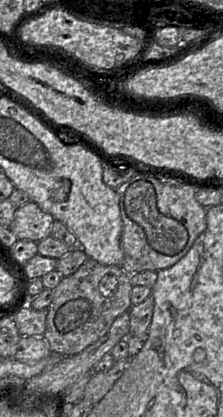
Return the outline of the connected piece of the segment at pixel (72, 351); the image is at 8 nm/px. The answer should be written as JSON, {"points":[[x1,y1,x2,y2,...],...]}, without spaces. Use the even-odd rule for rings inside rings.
{"points":[[88,258,75,273,63,277,54,288,53,299,47,308,46,328,43,337,51,353,61,356,73,356,105,336,114,320,123,313,128,312,133,306,130,299,132,288,130,275,121,266,103,265,91,258]]}

